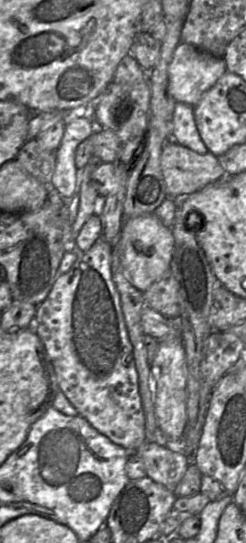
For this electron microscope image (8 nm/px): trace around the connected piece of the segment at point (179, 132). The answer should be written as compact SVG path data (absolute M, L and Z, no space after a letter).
M176 102L171 120L171 138L178 144L199 154L208 153L203 143L194 117L194 107L186 103Z

